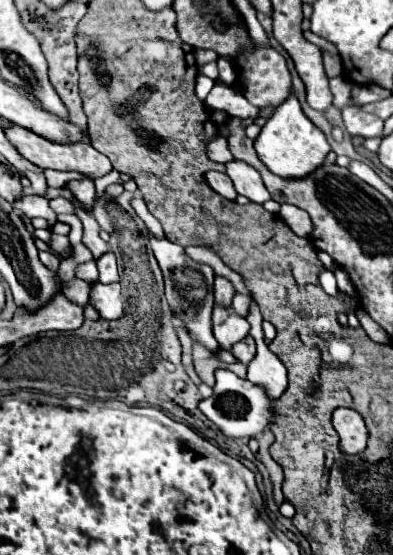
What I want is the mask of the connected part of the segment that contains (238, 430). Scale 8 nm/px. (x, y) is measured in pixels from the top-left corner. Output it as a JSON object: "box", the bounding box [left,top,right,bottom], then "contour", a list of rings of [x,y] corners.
{"box":[199,370,277,438],"contour":[[[215,370],[215,386],[209,398],[199,402],[199,410],[227,436],[227,438],[261,438],[265,430],[271,428],[277,412],[275,398],[271,398],[261,384],[251,384],[249,380],[239,378],[231,370]]]}

